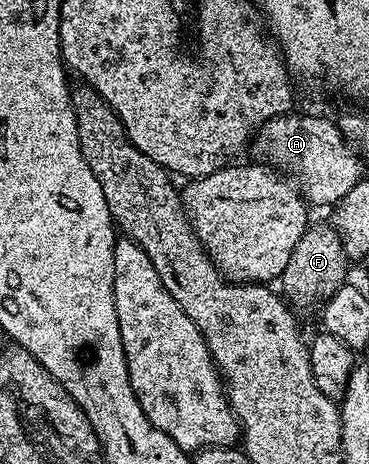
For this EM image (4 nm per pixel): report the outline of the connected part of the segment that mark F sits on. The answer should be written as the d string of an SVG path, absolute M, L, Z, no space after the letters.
M312 222L301 241L297 241L297 249L293 249L293 257L289 257L281 276L281 291L288 304L295 309L311 307L337 293L348 282L347 259L348 252L343 250L343 240L334 226Z

